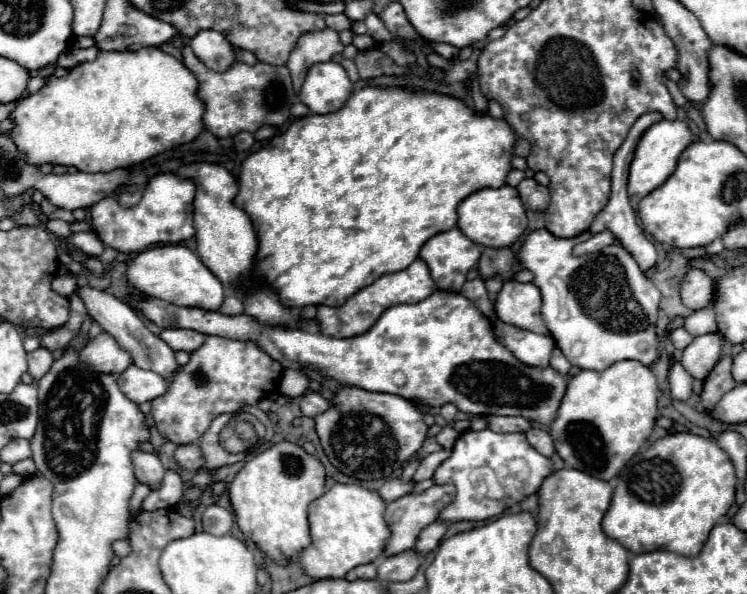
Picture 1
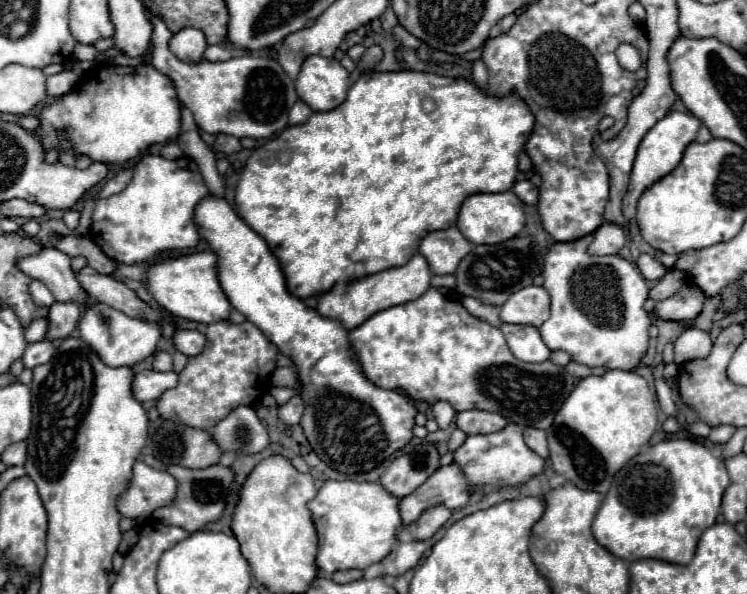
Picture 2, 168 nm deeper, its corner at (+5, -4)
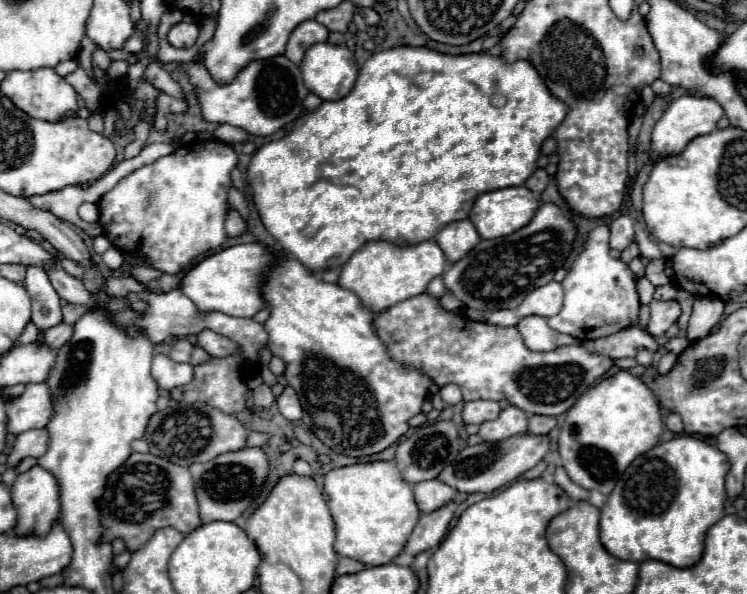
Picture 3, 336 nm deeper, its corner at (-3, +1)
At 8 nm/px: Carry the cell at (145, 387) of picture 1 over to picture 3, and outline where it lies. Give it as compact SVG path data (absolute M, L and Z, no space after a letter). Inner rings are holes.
M156 354L152 364L152 376L162 390L172 390L176 386L188 384L194 378L194 366L174 362L164 354Z

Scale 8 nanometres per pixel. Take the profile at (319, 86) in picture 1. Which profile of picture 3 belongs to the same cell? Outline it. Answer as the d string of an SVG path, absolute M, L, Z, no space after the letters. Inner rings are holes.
M318 42L302 58L302 78L308 90L322 100L344 98L358 76L354 54L346 46Z

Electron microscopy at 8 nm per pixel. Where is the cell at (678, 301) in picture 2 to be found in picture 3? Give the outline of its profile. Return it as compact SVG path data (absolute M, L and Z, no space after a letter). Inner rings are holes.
M652 300L650 302L650 320L648 320L648 332L652 336L662 336L670 324L674 324L680 316L680 304L676 300L668 300L668 302L658 302Z

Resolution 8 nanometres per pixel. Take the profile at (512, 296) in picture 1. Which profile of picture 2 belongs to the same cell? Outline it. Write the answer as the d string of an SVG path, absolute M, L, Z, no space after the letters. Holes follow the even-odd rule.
M524 287L508 297L500 307L500 321L512 325L540 327L550 315L550 297L544 287Z

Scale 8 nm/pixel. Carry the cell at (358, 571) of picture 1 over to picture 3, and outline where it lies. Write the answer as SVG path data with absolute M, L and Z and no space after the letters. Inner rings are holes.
M340 558L336 574L352 574L352 572L360 572L360 570L364 570L362 562L352 560L352 558Z

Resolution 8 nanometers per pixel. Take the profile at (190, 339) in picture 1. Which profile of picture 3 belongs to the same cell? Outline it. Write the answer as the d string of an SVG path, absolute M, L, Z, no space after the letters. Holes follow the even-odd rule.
M202 330L198 334L198 346L202 346L210 356L216 356L216 358L224 358L224 356L230 356L240 350L240 346L236 342L232 342L226 336L220 336L212 330Z

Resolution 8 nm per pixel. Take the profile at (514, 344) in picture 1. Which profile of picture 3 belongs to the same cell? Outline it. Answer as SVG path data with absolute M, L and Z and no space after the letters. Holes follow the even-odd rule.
M526 316L518 322L516 326L524 338L524 344L530 350L536 352L544 352L544 350L554 350L556 346L566 346L566 344L576 344L578 340L568 336L568 334L560 334L556 330L552 330L546 322L546 318L542 316Z

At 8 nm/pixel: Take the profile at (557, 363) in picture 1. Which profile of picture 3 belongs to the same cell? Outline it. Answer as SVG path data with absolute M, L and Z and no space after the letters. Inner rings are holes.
M638 326L624 328L624 330L616 332L616 334L606 336L606 338L588 340L588 342L584 342L584 346L590 352L600 352L600 354L606 354L606 356L610 356L614 360L616 358L634 358L638 348L648 348L652 352L658 350L656 340L646 330L640 330Z

